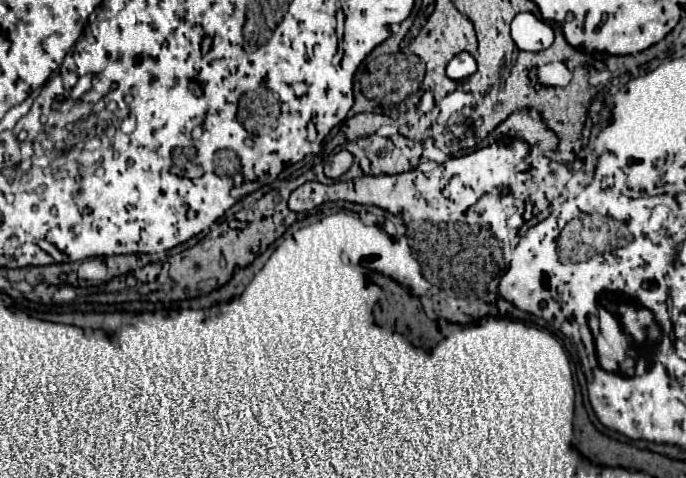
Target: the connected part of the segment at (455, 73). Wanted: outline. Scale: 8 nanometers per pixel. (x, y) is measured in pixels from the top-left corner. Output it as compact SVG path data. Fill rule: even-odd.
M462 51L458 53L446 67L446 75L454 81L458 79L464 79L464 77L470 77L472 73L476 71L476 59L468 53L468 51Z

